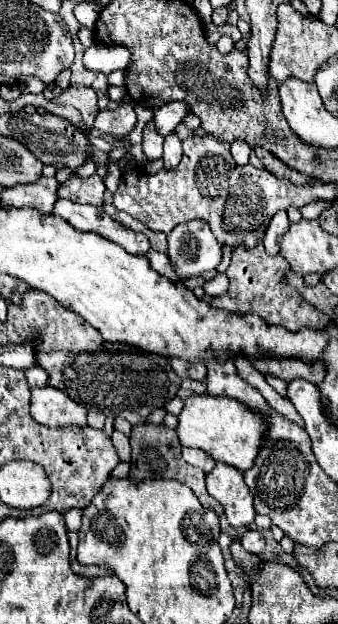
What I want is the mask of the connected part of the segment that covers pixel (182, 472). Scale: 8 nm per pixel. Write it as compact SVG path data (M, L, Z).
M154 423L136 425L136 427L132 427L130 445L132 445L132 471L130 471L132 481L140 481L140 479L176 479L176 481L188 485L194 491L194 495L200 499L202 505L212 507L218 515L224 513L222 505L206 493L202 469L198 469L194 465L188 465L182 459L182 455L180 455L182 447L180 447L180 441L178 441L178 435L176 435L174 429L170 429L162 423L160 425L154 425Z

